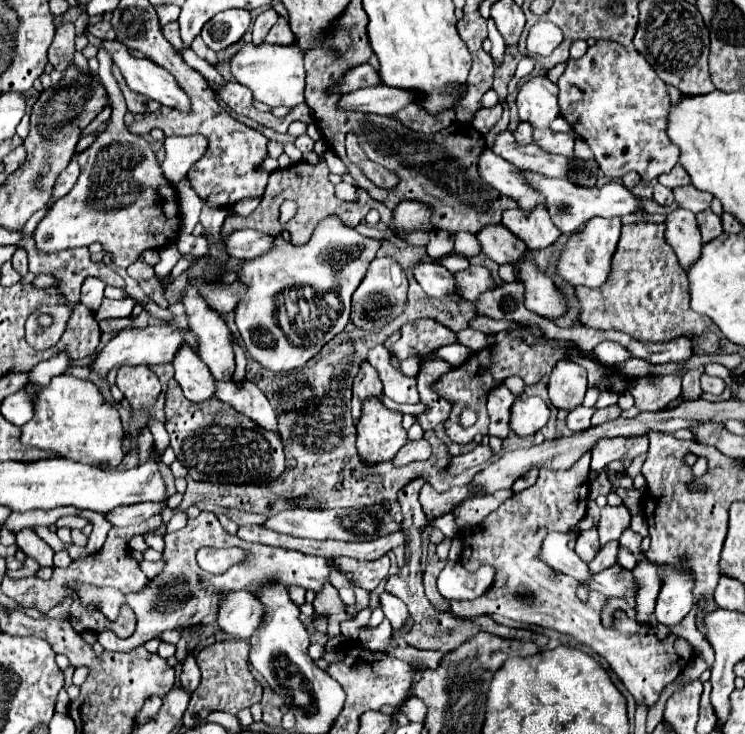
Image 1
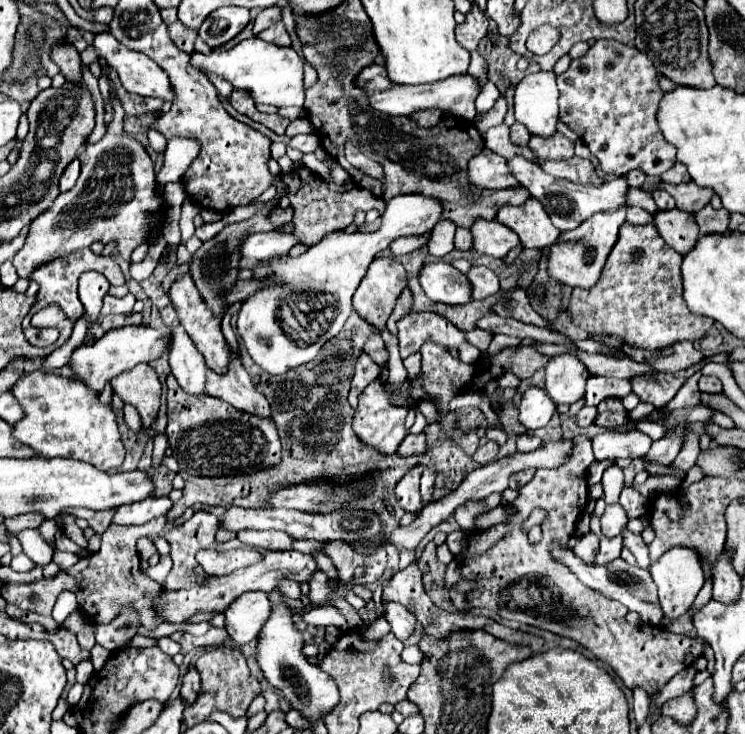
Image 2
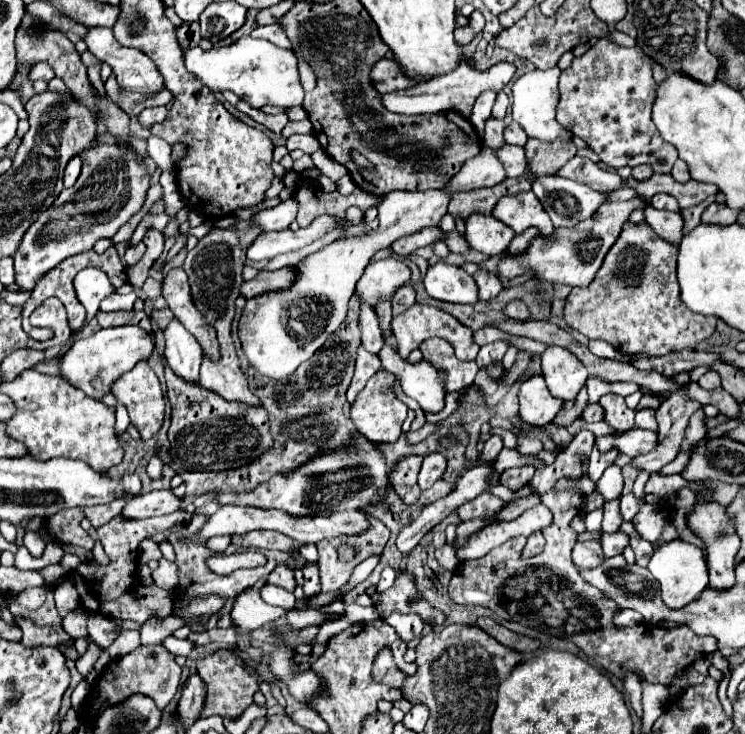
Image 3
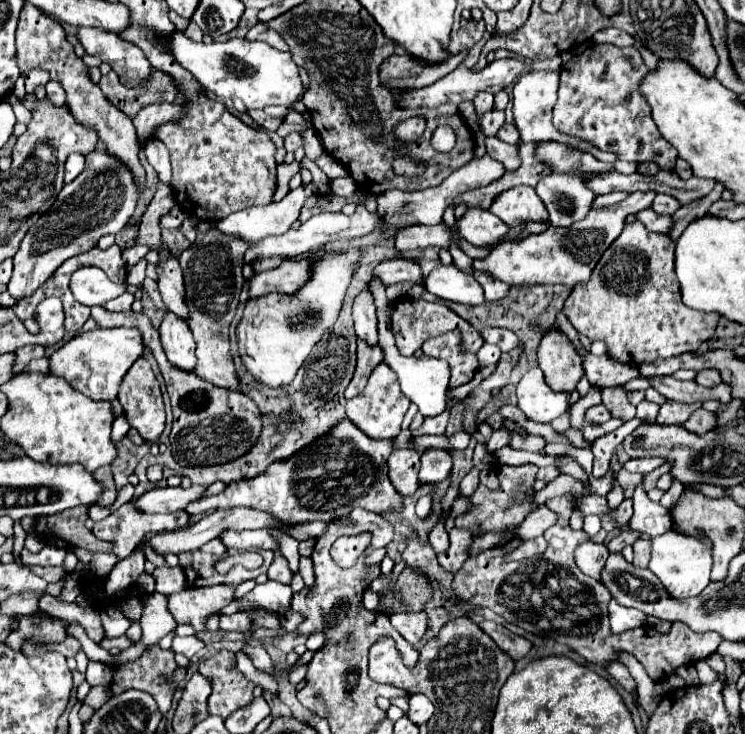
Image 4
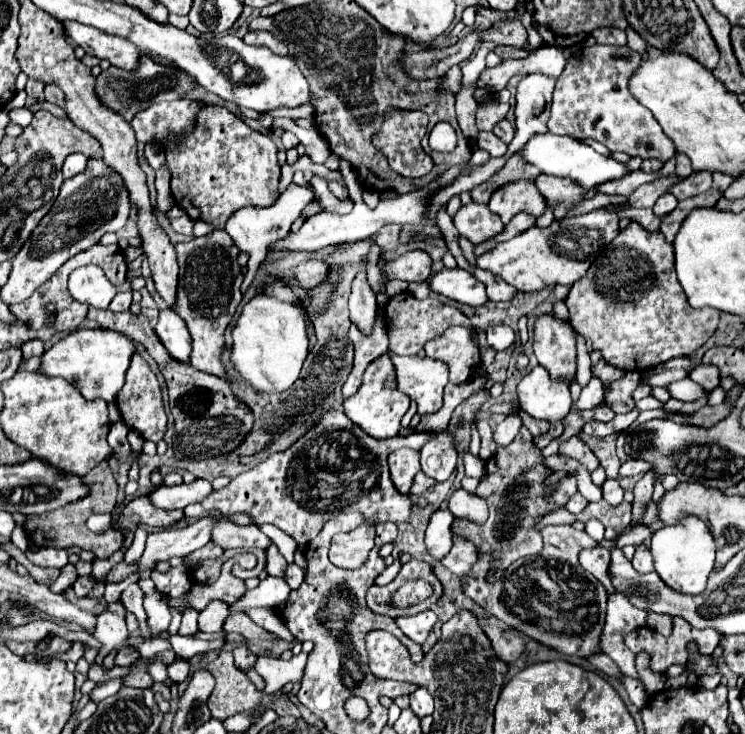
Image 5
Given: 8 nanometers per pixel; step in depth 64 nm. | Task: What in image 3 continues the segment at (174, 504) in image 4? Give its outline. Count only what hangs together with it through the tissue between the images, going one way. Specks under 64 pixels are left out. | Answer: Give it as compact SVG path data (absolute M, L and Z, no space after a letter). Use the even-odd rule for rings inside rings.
M152 490L142 496L134 496L122 510L126 518L150 518L172 514L182 506L184 498L178 498L172 490Z

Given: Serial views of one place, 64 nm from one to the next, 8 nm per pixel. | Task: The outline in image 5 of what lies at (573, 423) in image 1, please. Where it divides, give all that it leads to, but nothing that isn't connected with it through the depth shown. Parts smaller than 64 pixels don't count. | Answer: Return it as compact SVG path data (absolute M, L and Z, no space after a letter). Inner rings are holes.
M602 406L602 408L596 408L596 410L582 410L582 412L580 412L580 416L582 416L582 420L584 420L584 422L588 422L588 420L608 422L608 420L612 420L616 414L612 412L612 408Z

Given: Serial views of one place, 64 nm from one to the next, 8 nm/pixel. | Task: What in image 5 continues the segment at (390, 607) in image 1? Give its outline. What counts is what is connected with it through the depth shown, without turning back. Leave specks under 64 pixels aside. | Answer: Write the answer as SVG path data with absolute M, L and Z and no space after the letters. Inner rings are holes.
M426 610L416 616L400 616L400 618L396 618L396 624L410 640L424 642L428 638L428 634L432 632L436 620L438 620L436 614L432 610Z

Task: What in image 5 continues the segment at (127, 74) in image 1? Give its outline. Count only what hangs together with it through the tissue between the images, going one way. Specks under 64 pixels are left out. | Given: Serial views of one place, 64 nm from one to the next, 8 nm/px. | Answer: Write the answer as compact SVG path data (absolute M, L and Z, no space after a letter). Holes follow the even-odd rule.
M72 20L62 22L62 26L64 26L66 36L78 46L82 46L86 54L106 58L110 60L110 64L118 68L126 68L126 70L138 66L140 54L136 46L130 44L128 40L120 36L110 36L98 28L86 28L84 24L74 24Z

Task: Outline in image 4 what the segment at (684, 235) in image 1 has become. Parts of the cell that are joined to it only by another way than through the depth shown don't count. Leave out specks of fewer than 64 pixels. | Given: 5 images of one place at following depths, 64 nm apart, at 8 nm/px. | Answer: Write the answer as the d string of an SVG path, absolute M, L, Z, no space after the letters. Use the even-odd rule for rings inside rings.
M646 208L646 210L638 212L638 214L636 214L636 220L640 220L650 232L668 234L668 230L672 228L672 218L670 218L670 216L660 216L660 214L656 214L652 208Z

